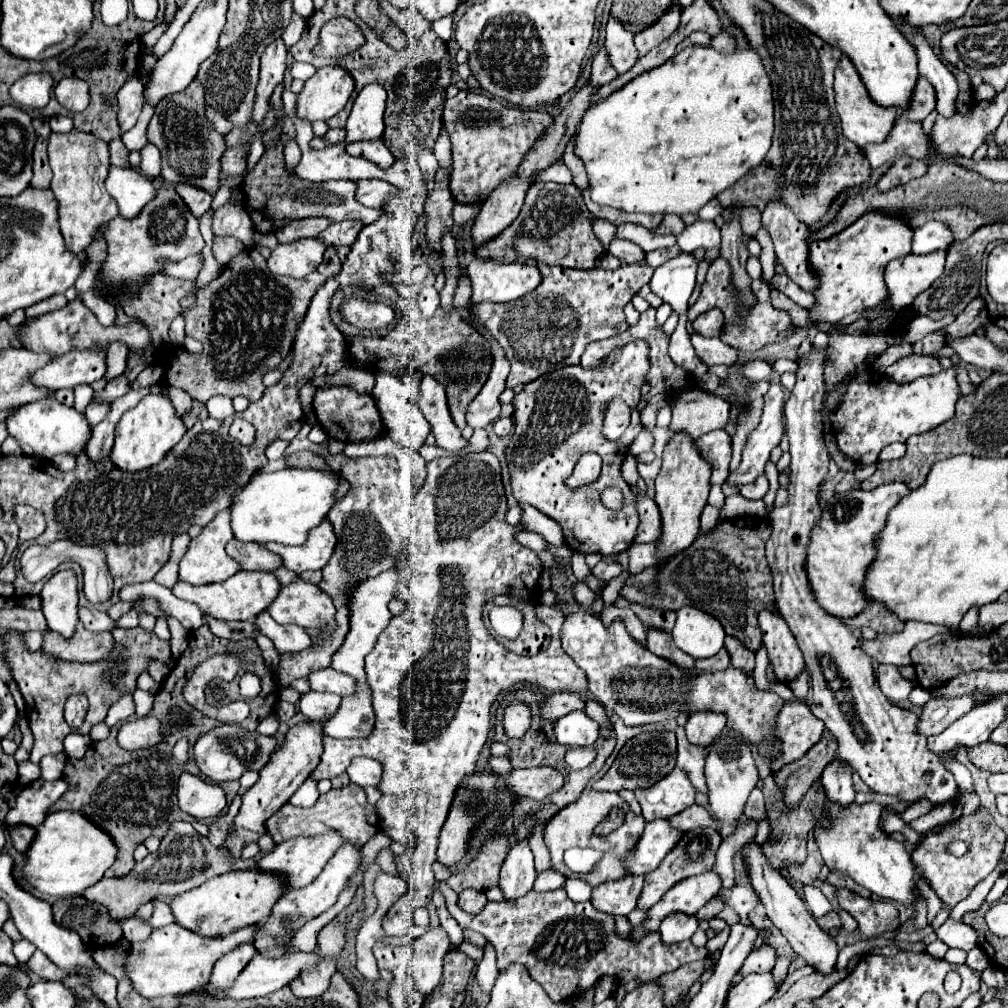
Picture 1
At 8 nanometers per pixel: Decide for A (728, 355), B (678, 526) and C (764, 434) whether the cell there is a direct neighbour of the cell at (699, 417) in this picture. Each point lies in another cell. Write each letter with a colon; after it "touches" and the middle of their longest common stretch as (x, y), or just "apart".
A: apart
B: touches (686, 432)
C: apart

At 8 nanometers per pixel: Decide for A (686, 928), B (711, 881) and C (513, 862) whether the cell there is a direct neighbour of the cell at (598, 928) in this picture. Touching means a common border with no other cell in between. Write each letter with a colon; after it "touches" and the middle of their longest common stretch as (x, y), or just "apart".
A: touches (671, 943)
B: touches (642, 935)
C: touches (518, 897)

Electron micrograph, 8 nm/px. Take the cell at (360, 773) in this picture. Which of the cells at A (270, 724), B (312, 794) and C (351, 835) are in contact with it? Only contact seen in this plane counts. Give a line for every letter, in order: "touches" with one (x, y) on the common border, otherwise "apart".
A: apart
B: apart
C: touches (358, 785)

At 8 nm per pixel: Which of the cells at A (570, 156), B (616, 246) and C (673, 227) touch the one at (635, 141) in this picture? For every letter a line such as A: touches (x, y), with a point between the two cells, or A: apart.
A: touches (577, 154)
B: apart
C: touches (673, 213)

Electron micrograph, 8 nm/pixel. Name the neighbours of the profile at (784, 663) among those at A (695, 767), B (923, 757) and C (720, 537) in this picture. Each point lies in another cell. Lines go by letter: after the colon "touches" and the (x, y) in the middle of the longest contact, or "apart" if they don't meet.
A: apart
B: touches (794, 636)
C: touches (758, 621)

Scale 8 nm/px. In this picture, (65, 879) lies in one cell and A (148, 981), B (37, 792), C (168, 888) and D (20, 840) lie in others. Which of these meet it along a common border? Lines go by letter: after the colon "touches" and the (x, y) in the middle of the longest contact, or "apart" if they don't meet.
A: apart
B: touches (43, 820)
C: touches (93, 884)
D: touches (32, 841)

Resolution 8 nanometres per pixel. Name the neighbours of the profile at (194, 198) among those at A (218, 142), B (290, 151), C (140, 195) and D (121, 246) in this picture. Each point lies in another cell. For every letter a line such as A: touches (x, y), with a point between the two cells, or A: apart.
A: touches (195, 186)
B: apart
C: apart
D: touches (185, 202)

